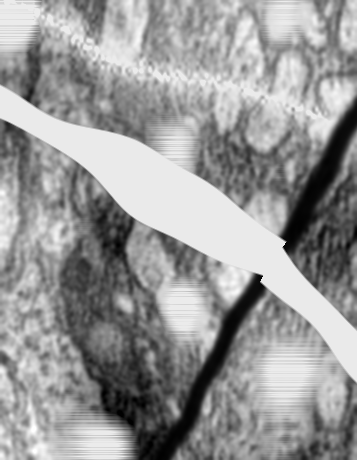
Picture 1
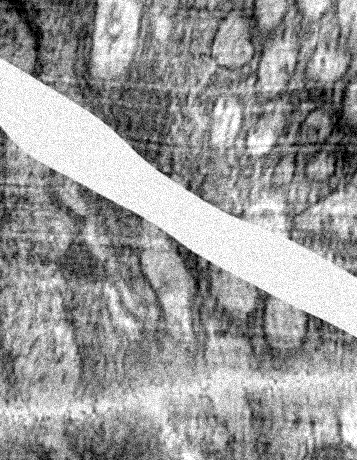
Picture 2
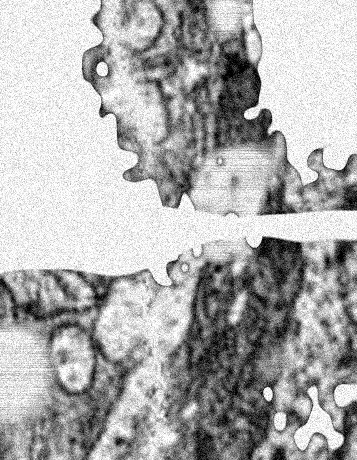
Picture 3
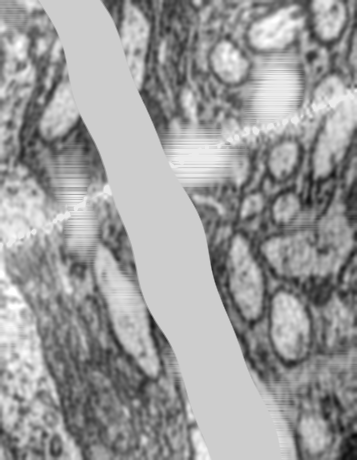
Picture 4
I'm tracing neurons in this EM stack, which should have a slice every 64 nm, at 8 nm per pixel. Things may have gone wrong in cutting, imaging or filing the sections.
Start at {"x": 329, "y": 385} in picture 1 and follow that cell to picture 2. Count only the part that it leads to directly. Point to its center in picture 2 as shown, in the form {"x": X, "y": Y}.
{"x": 354, "y": 418}

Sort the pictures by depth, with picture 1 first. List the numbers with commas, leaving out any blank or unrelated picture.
1, 2, 3, 4

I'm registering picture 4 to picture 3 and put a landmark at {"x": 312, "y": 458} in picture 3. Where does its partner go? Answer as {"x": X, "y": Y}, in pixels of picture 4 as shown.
{"x": 27, "y": 436}

